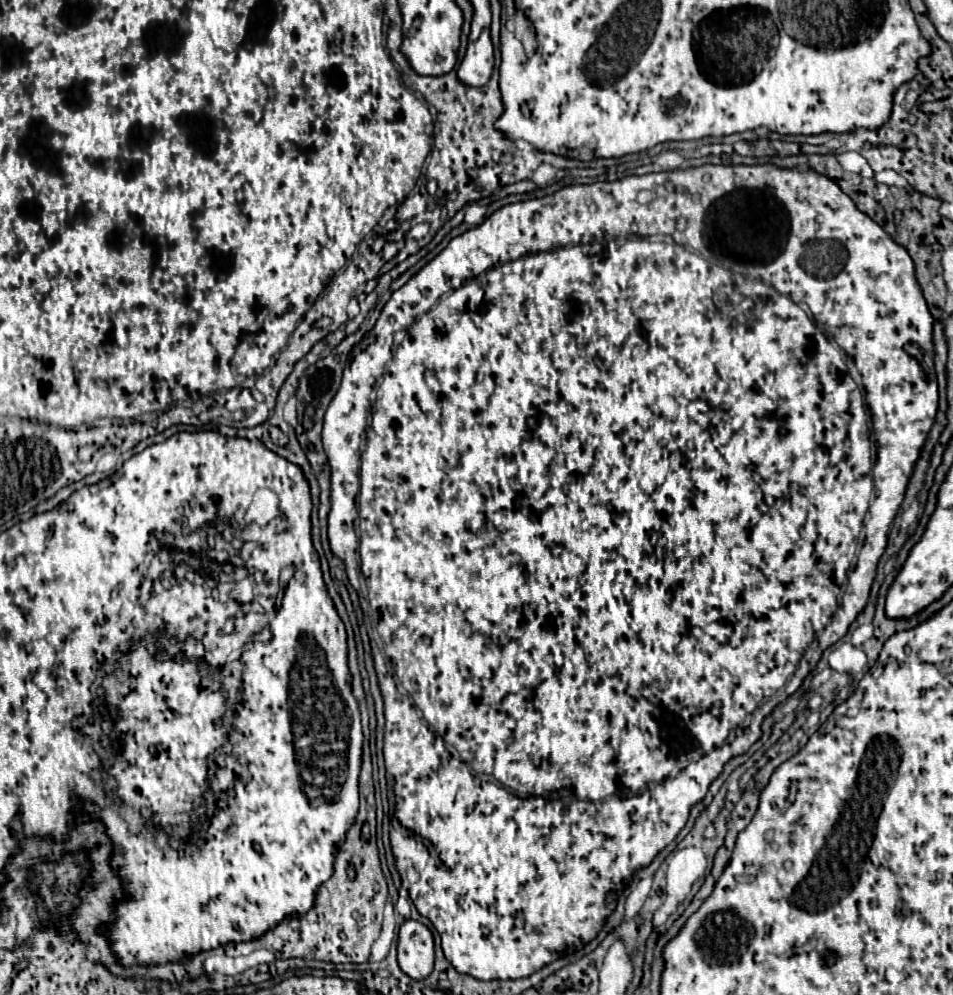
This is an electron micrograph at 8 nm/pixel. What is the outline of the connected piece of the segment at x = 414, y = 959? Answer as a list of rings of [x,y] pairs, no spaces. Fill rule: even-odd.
[[[407,919],[399,929],[399,961],[403,961],[405,971],[415,971],[413,979],[427,977],[433,971],[433,935],[431,931],[413,919]],[[403,935],[409,937],[409,957],[407,951],[401,955]]]

